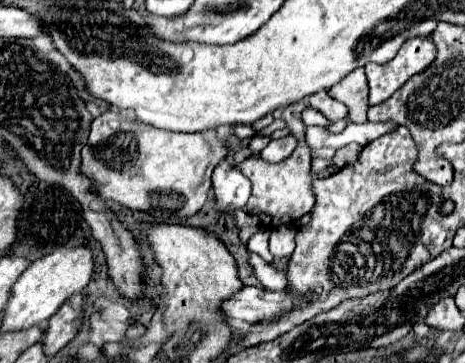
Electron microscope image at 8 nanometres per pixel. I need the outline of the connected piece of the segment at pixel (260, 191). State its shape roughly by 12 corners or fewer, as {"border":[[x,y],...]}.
{"border":[[305,101],[279,107],[298,138],[289,159],[247,159],[237,169],[251,181],[245,209],[269,229],[297,221],[315,205],[304,138]]}

